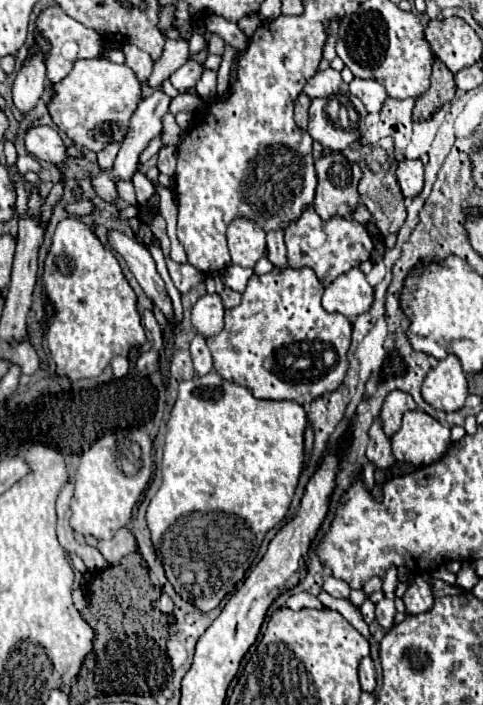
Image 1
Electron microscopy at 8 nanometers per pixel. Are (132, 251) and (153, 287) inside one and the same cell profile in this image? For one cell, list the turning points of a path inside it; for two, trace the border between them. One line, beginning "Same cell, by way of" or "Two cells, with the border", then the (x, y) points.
Same cell, by way of (149, 265), (150, 284)

